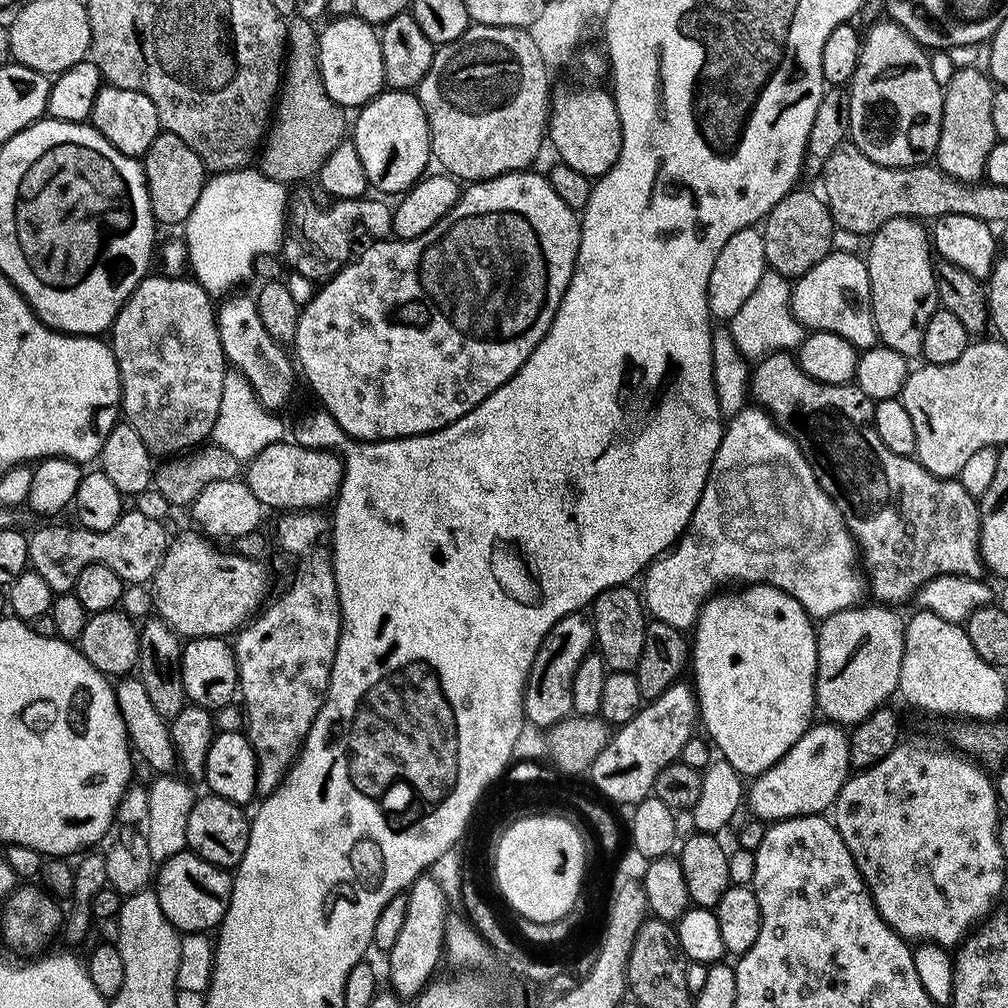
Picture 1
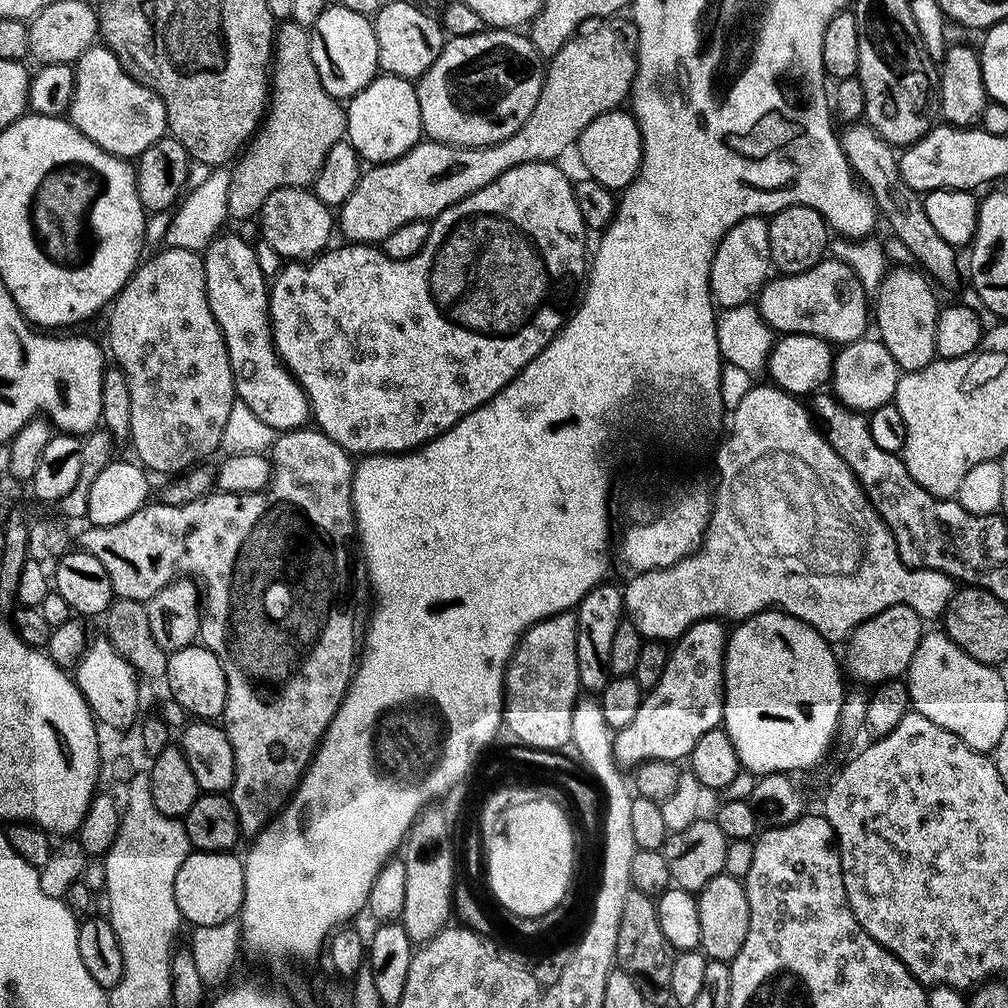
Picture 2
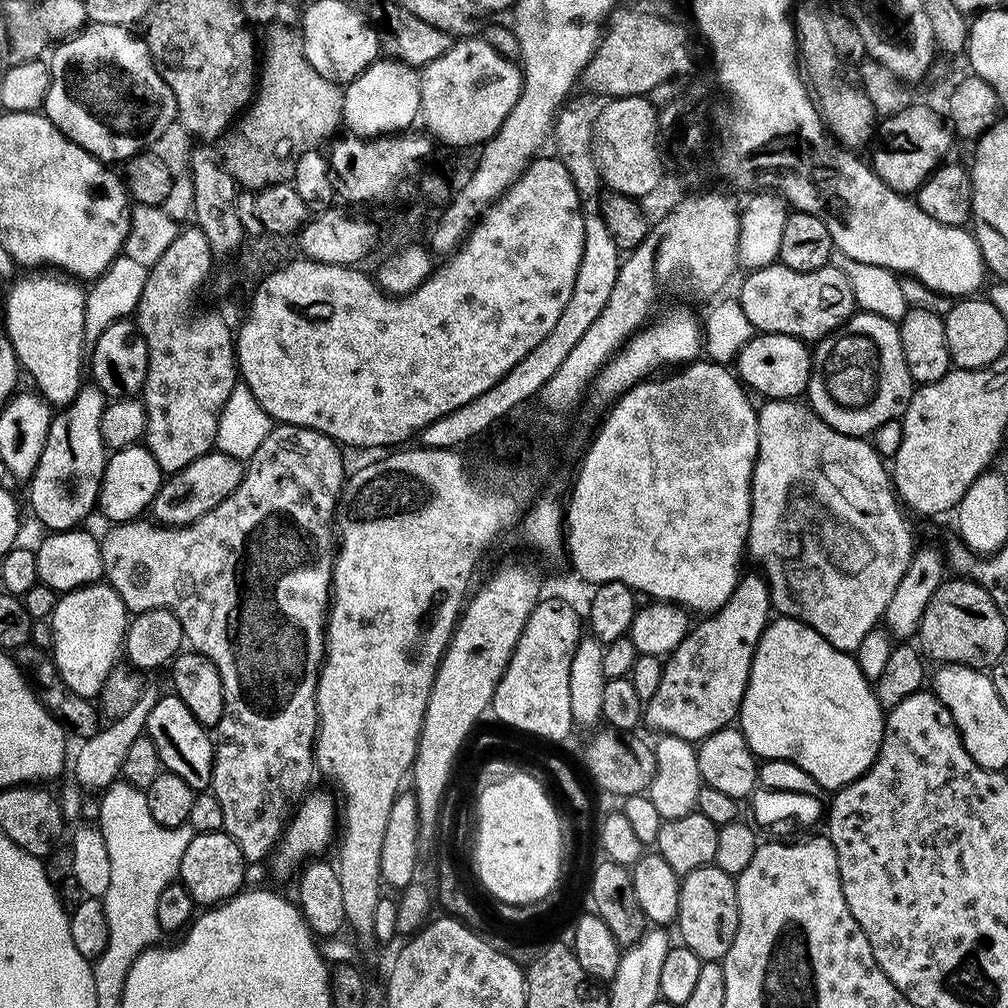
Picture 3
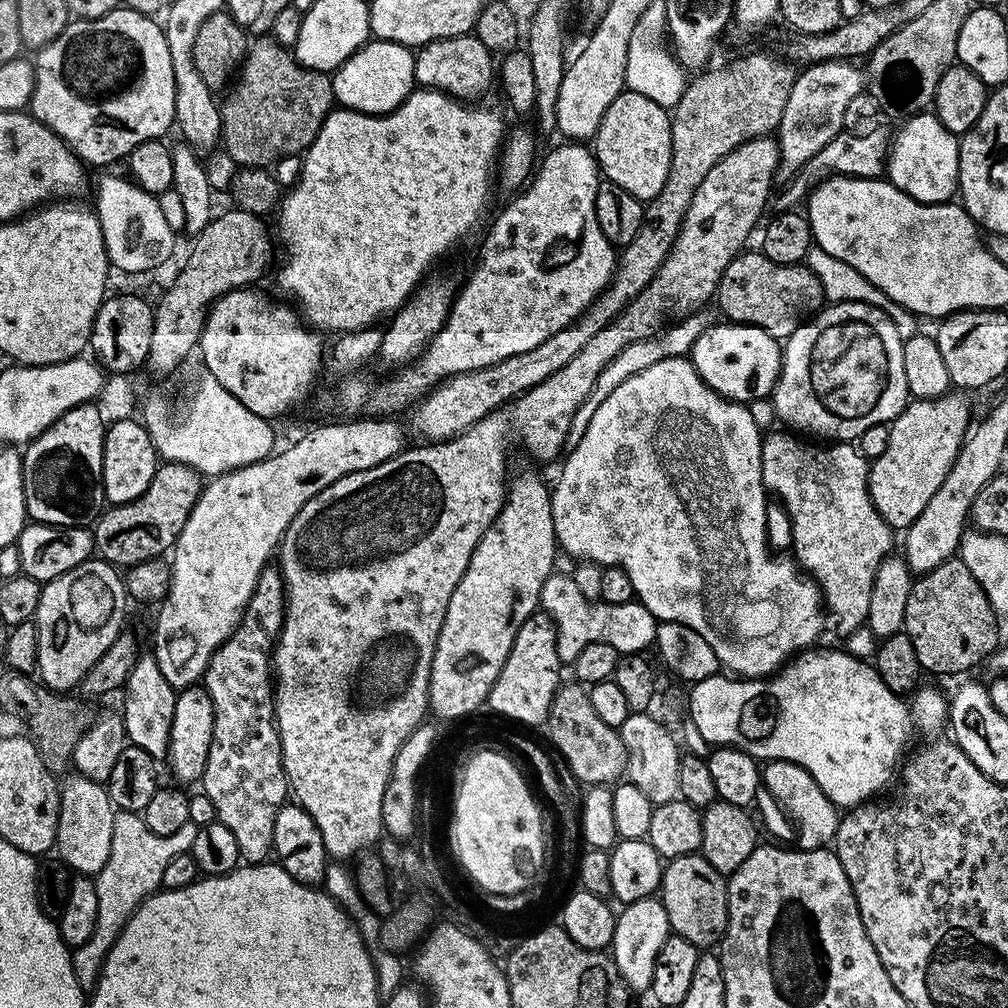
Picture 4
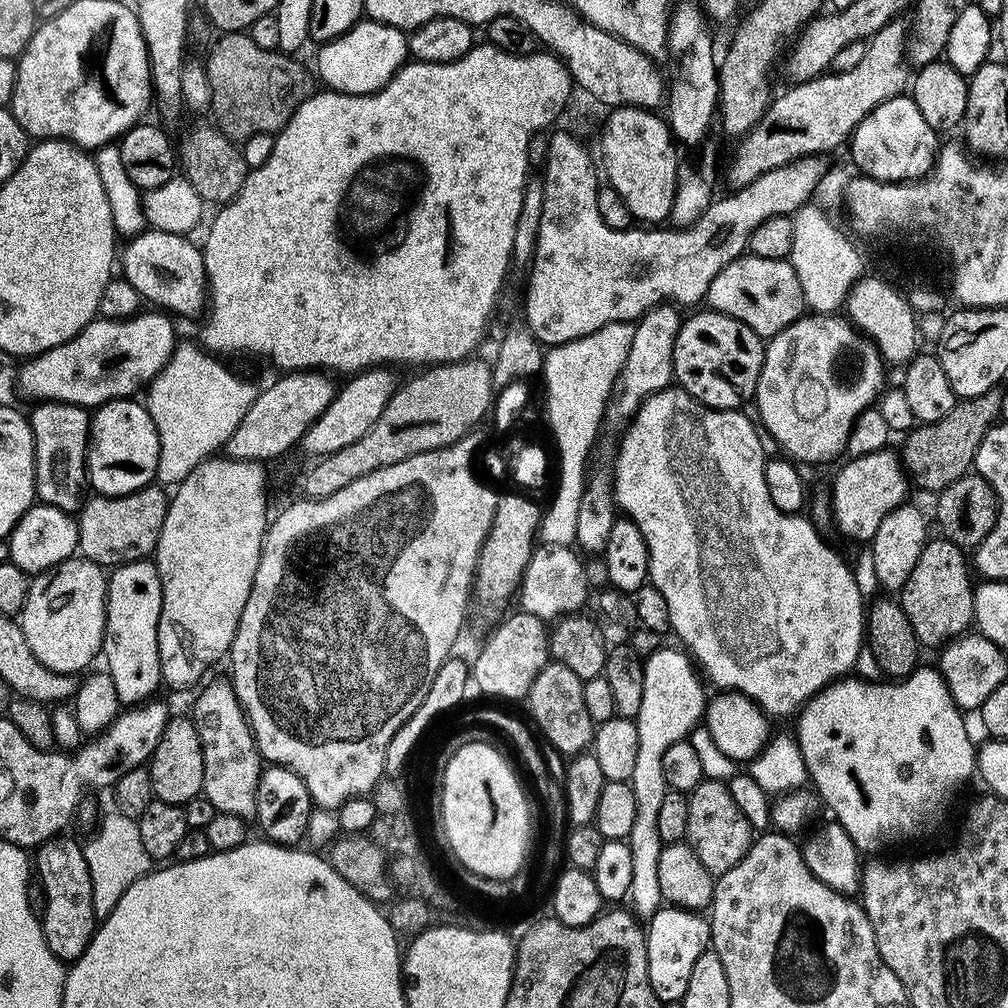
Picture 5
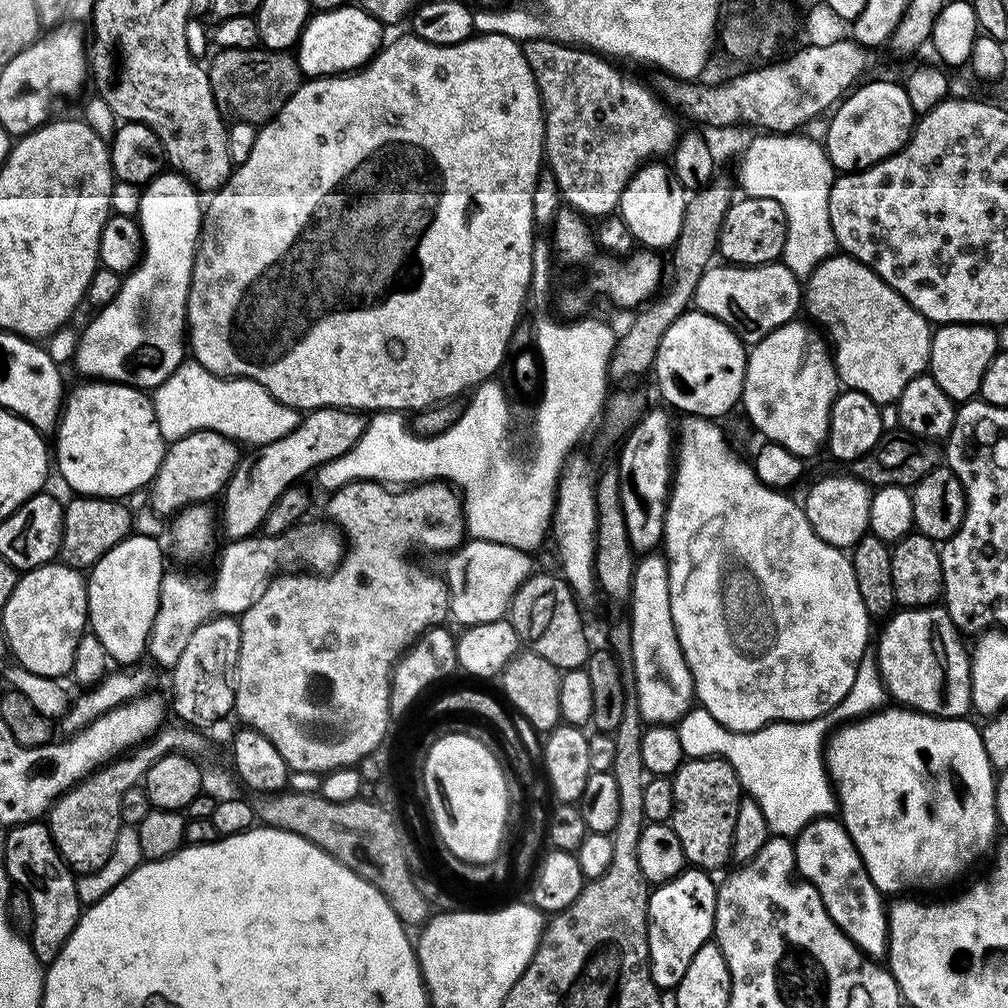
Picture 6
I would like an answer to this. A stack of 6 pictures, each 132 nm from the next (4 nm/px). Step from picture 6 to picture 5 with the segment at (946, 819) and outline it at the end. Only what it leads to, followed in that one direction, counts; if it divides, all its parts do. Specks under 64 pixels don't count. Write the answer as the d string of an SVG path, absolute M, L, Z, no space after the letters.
M917 667L911 676L901 679L899 682L873 682L859 678L841 678L827 684L817 696L812 697L795 717L796 732L794 739L796 745L800 747L800 753L804 759L804 769L808 772L808 780L814 789L817 797L833 812L835 823L841 824L850 834L854 842L856 851L861 854L880 854L883 848L888 848L891 844L900 844L903 840L912 840L915 836L920 836L923 832L932 832L944 820L944 811L948 808L948 803L952 800L952 795L963 786L964 780L968 780L977 771L976 754L977 749L972 748L972 740L968 737L968 728L964 725L961 709L957 708L952 700L950 690L946 686L944 677L933 667Z

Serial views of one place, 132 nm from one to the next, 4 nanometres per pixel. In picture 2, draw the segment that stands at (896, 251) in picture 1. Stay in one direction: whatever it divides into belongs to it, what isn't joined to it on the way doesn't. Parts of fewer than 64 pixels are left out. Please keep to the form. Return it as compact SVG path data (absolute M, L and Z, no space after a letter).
M896 268L885 275L884 281L874 293L874 328L877 328L880 343L890 350L896 367L904 372L917 372L937 359L936 354L936 318L938 315L938 303L932 288L927 284L923 271L916 268Z

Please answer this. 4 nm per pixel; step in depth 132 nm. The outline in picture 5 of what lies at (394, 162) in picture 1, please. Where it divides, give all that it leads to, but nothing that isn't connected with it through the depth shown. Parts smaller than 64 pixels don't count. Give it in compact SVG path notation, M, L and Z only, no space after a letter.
M367 18L361 19L350 30L346 30L338 38L325 40L316 52L316 72L325 89L365 96L377 92L382 86L394 78L398 69L404 67L409 59L408 36L394 26L379 24Z

